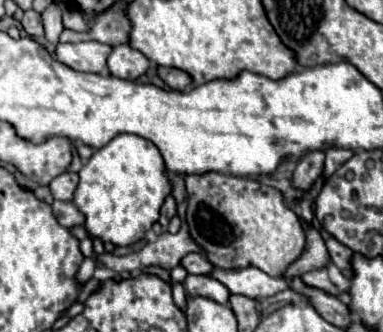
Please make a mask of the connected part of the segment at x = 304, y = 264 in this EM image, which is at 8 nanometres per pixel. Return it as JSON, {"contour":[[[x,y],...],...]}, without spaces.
{"contour":[[[299,218],[299,220],[301,220],[301,226],[303,226],[303,230],[305,230],[307,244],[305,244],[305,250],[303,250],[301,258],[297,258],[297,260],[289,266],[289,270],[287,270],[287,274],[285,274],[285,276],[289,276],[289,278],[301,276],[301,274],[305,274],[305,272],[309,272],[309,270],[319,270],[319,268],[327,268],[327,266],[329,266],[327,248],[325,248],[325,242],[323,242],[319,230],[317,230],[313,224],[305,222],[303,218]]]}

